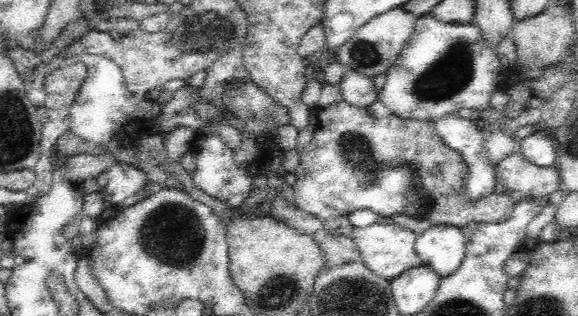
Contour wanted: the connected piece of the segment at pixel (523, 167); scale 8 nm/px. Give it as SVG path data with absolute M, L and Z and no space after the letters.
M520 152L509 154L504 160L495 165L497 184L501 184L507 192L520 192L524 200L539 199L542 202L555 190L562 188L558 169L553 165L539 167L524 160Z

